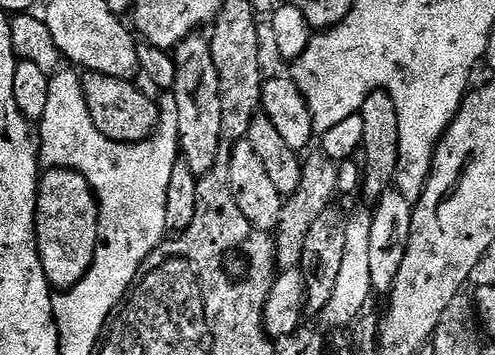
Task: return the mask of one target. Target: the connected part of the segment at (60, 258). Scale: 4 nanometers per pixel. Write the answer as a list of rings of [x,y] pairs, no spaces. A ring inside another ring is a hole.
[[[51,167],[40,176],[37,207],[35,208],[35,238],[39,241],[39,258],[47,277],[55,277],[54,288],[66,291],[76,285],[95,262],[95,251],[99,248],[99,202],[91,190],[90,183],[76,169]]]

